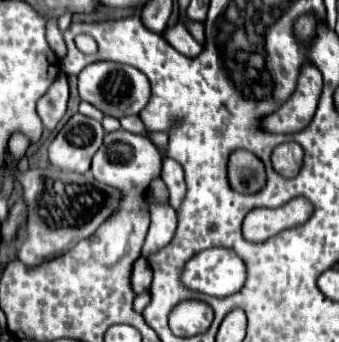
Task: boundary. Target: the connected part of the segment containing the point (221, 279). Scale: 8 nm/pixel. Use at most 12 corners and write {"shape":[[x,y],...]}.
{"shape":[[230,249],[188,261],[182,281],[226,297],[242,289],[246,267]]}

